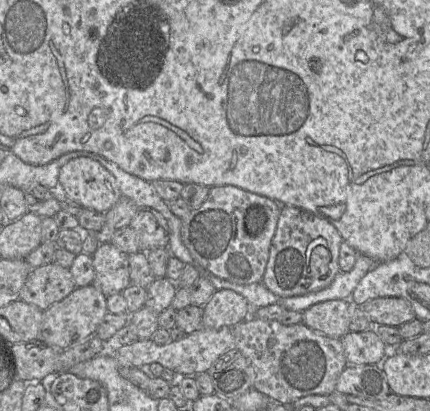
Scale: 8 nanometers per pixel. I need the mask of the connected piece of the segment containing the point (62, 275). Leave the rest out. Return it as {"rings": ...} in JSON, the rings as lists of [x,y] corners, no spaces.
{"rings":[[[50,262],[31,270],[21,289],[20,299],[45,311],[75,288],[70,268]]]}

